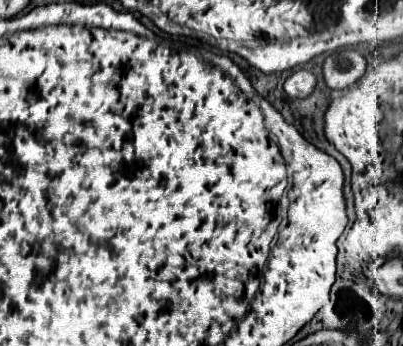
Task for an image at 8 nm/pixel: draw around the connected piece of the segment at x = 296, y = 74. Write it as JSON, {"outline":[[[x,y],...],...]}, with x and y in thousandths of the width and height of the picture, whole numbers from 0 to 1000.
{"outline":[[[742,199],[742,205],[727,205],[707,240],[702,240],[702,257],[717,280],[762,280],[772,275],[777,251],[782,251],[782,217],[757,205],[757,199]]]}

